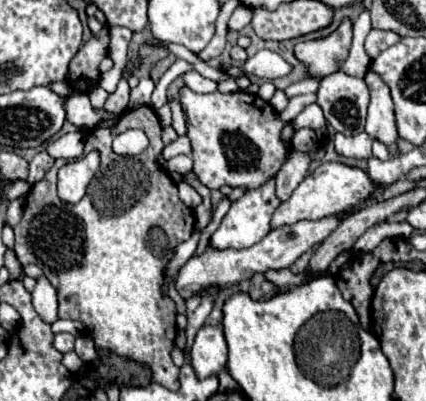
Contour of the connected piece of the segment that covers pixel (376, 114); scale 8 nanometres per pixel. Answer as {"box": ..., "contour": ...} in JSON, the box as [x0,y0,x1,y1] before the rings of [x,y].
{"box":[365,70,397,154],"contour":[[[369,70],[365,74],[365,82],[367,82],[369,92],[371,92],[365,132],[371,138],[385,142],[389,146],[389,152],[395,154],[397,128],[395,128],[395,120],[393,120],[393,100],[391,100],[391,94],[389,94],[389,86],[373,70]]]}

